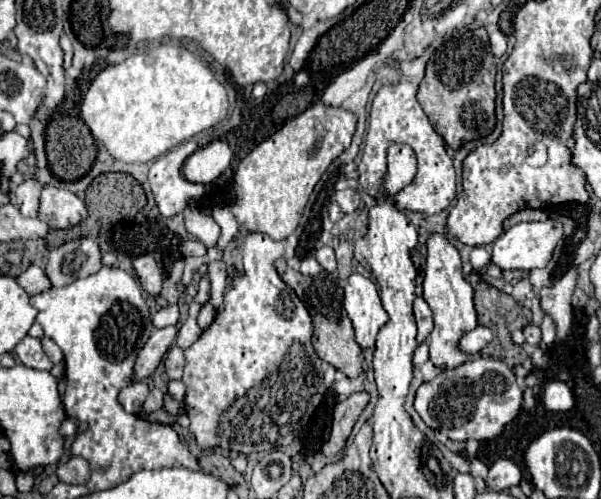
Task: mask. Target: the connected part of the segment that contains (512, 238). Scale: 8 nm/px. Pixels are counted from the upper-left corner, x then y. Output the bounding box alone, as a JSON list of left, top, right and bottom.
[493,218,563,270]

